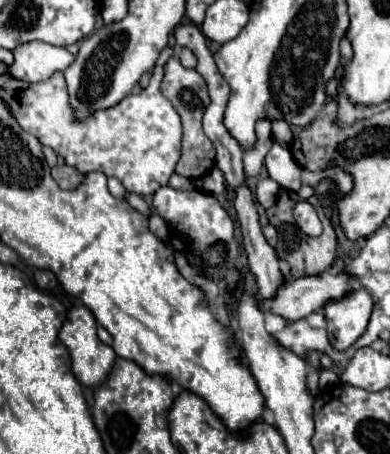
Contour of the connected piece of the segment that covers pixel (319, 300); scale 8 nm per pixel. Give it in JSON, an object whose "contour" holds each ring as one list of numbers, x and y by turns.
{"contour":[[322,272,322,276,302,276,302,280,286,280,286,288,278,292,278,300,270,300,270,308,266,308,266,300,262,300,262,310,270,310,272,314,284,316,286,320,300,320,308,314,324,308,332,300,340,300,352,292,350,284,352,276,346,272,330,274]]}

